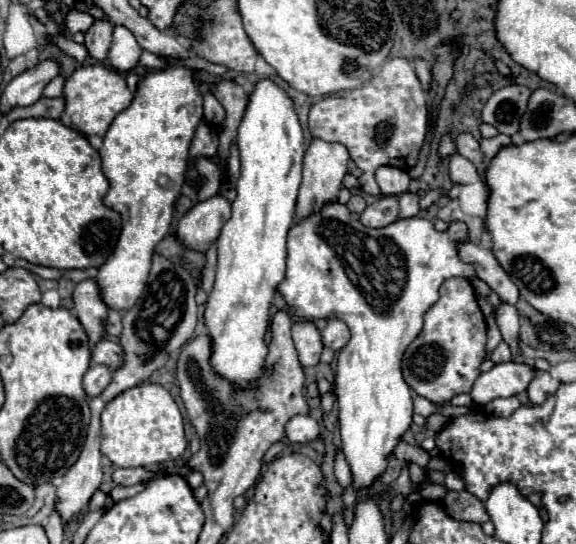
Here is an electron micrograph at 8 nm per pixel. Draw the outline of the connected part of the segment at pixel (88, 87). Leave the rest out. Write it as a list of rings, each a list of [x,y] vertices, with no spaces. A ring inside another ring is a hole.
[[[89,64],[77,68],[69,78],[65,78],[63,98],[65,98],[65,114],[81,134],[103,136],[113,118],[121,110],[125,110],[127,104],[133,100],[133,92],[127,90],[125,78],[113,68],[107,68],[103,64]]]

